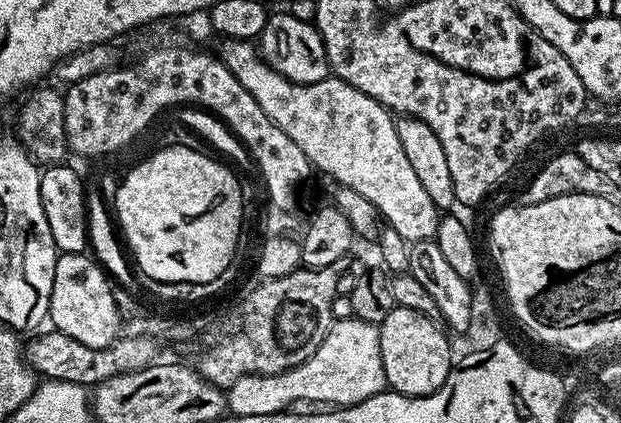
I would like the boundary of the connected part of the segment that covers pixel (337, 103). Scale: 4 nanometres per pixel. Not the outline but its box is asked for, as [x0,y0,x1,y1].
[220,39,440,242]

